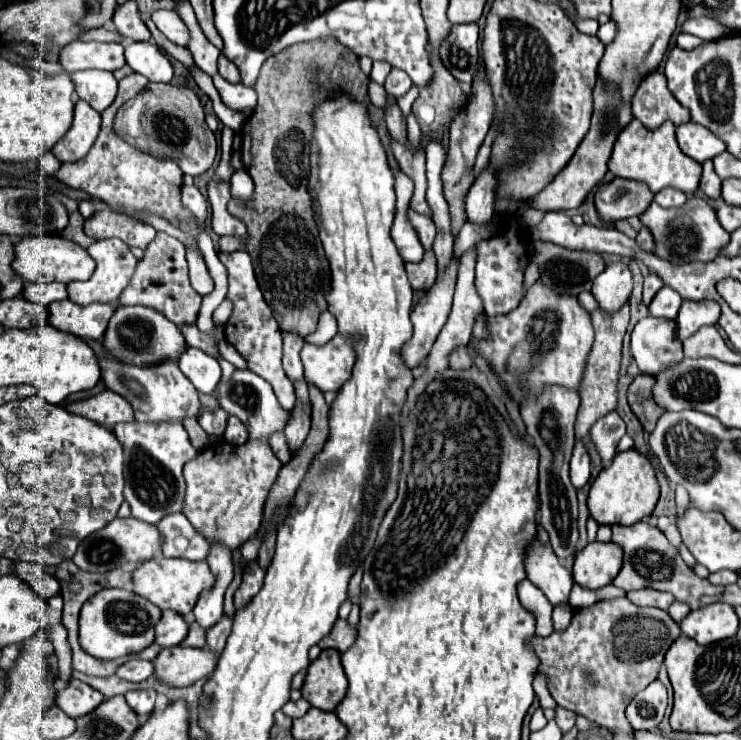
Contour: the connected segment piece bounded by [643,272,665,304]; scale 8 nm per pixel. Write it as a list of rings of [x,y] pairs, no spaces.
[[[649,272],[649,276],[645,276],[645,282],[643,282],[643,302],[649,304],[651,298],[659,292],[659,288],[663,288],[663,284],[665,282],[657,274]]]

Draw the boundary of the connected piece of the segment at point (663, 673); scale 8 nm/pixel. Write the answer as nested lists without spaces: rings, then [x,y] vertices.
[[[664,664],[661,665],[658,679],[663,682],[668,693],[668,707],[666,709],[666,715],[665,715],[665,718],[666,718],[670,716],[670,713],[673,707],[673,688],[672,688],[671,682],[668,677],[668,673]]]

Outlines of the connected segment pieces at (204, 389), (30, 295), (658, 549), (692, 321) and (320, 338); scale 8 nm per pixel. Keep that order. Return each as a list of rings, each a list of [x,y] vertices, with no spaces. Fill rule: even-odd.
[[[187,348],[187,352],[181,354],[179,368],[201,394],[211,394],[221,380],[219,362],[197,348]]]
[[[49,282],[49,284],[27,284],[23,290],[23,298],[37,302],[41,306],[49,306],[55,300],[67,298],[67,286],[61,282]]]
[[[637,522],[633,526],[621,526],[615,524],[611,526],[613,530],[613,542],[617,542],[623,552],[625,552],[625,562],[617,578],[613,580],[615,586],[623,590],[639,590],[639,588],[653,588],[661,592],[671,592],[675,600],[685,602],[691,606],[691,610],[699,608],[699,596],[709,594],[709,596],[723,596],[725,588],[715,586],[709,580],[699,578],[681,558],[679,550],[667,540],[667,536],[657,528],[647,522]]]
[[[683,300],[679,316],[675,320],[679,340],[687,340],[701,326],[715,326],[717,318],[719,318],[719,304],[715,304],[713,300],[701,300],[701,302]]]
[[[323,312],[321,318],[319,318],[317,330],[315,330],[313,334],[309,334],[305,340],[311,342],[311,344],[325,344],[325,342],[329,342],[337,332],[339,332],[339,328],[337,328],[335,316],[333,316],[331,312]]]

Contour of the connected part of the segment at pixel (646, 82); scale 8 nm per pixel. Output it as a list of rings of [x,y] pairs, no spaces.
[[[657,70],[643,78],[637,94],[633,96],[631,108],[633,116],[647,128],[659,128],[665,120],[671,120],[675,126],[689,122],[689,110],[677,104],[675,96],[667,88],[665,76]]]

